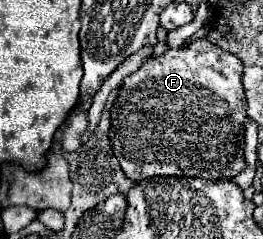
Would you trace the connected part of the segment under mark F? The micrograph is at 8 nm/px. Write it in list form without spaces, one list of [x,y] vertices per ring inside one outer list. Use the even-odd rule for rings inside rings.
[[[207,39],[189,41],[181,49],[169,49],[165,55],[151,57],[141,69],[123,79],[119,97],[111,109],[109,139],[125,175],[141,181],[157,175],[229,179],[233,181],[245,169],[245,119],[247,101],[241,85],[243,63],[237,55],[223,51]]]

